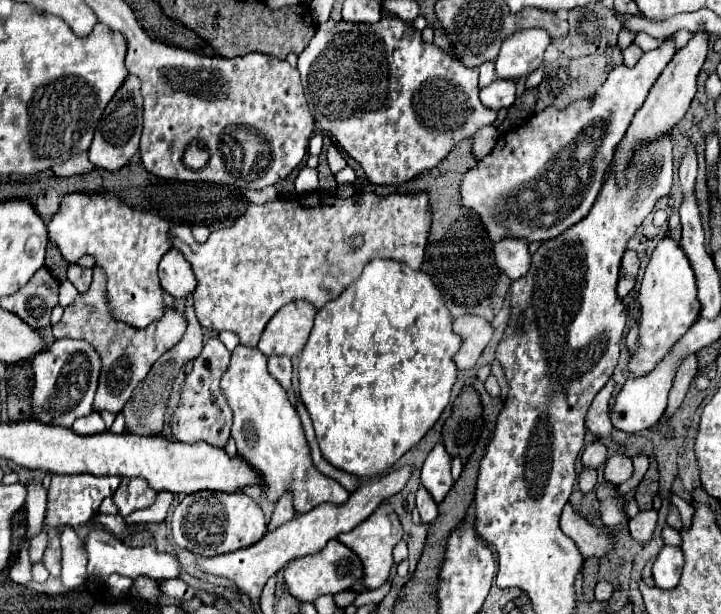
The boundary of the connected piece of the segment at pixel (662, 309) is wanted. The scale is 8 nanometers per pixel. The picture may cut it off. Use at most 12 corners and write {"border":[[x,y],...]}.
{"border":[[664,237],[640,285],[638,347],[644,377],[700,315],[694,271]]}

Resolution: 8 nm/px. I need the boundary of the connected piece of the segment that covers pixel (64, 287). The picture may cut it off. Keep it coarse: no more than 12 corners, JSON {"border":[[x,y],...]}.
{"border":[[68,279],[60,283],[60,305],[70,305],[78,291]]}

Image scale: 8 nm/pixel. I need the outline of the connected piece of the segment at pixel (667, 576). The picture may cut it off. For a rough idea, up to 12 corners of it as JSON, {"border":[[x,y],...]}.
{"border":[[664,547],[652,567],[656,587],[674,589],[682,575],[682,549]]}

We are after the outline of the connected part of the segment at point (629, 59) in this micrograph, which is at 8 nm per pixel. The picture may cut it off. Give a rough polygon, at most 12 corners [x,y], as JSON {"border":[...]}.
{"border":[[632,43],[624,49],[624,65],[634,67],[644,51]]}

